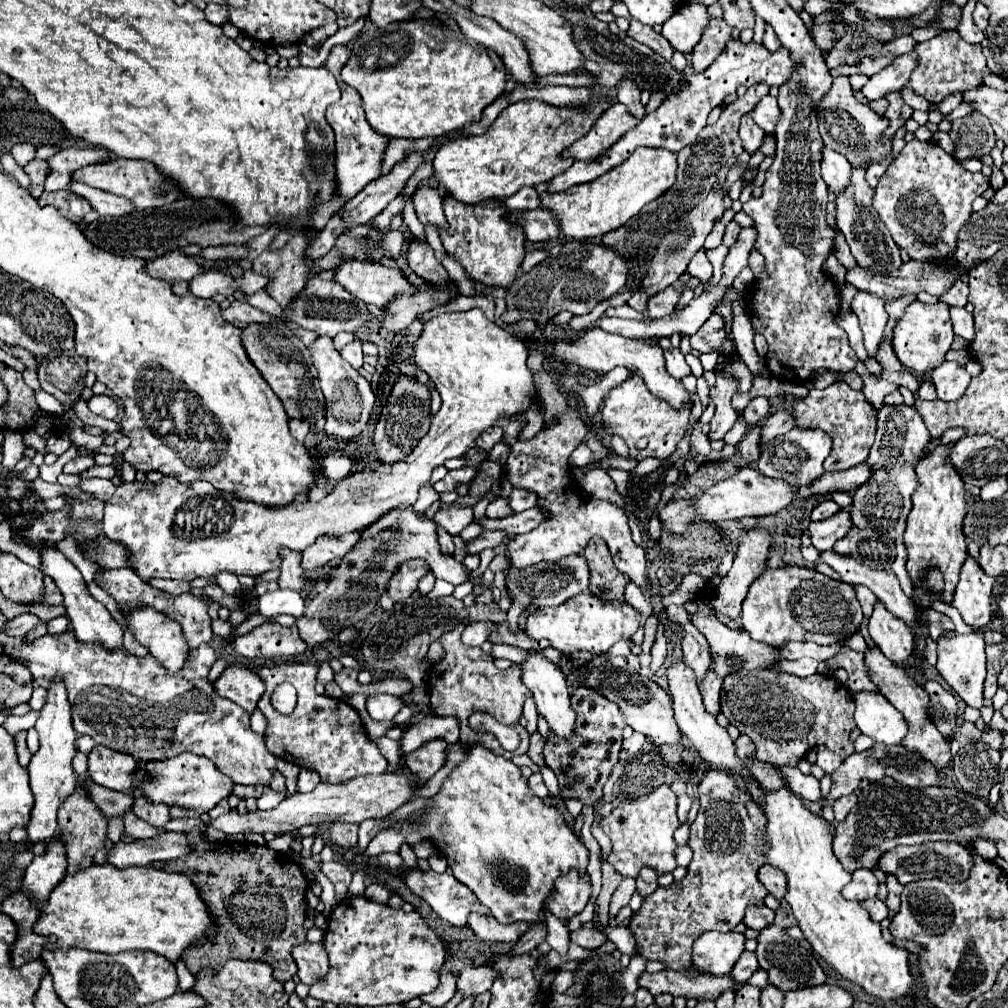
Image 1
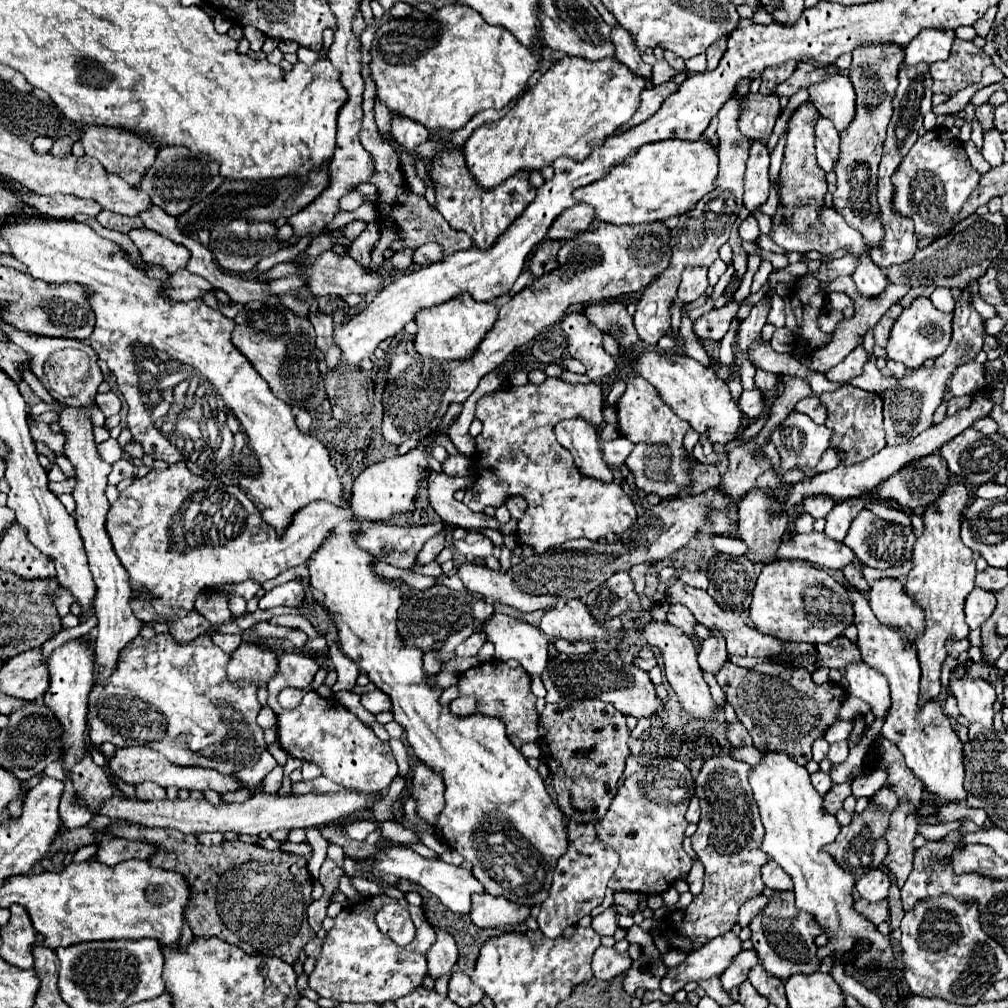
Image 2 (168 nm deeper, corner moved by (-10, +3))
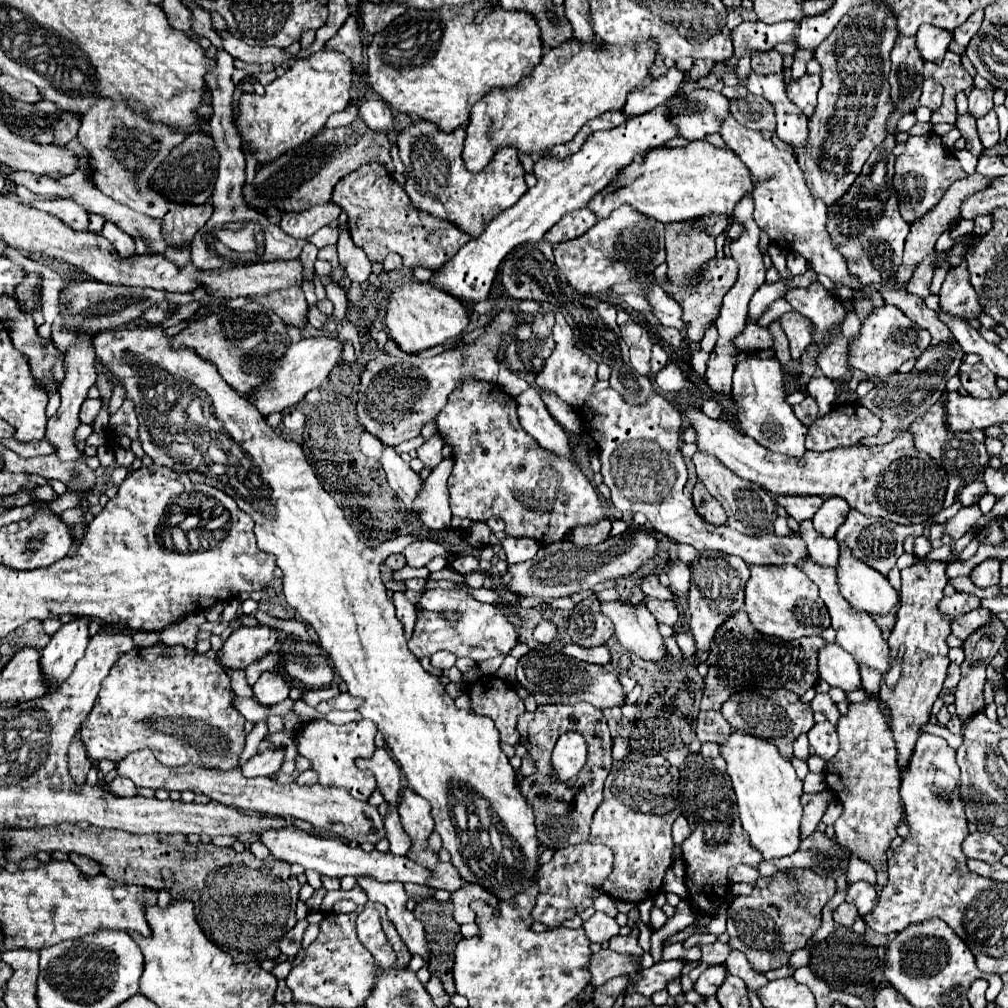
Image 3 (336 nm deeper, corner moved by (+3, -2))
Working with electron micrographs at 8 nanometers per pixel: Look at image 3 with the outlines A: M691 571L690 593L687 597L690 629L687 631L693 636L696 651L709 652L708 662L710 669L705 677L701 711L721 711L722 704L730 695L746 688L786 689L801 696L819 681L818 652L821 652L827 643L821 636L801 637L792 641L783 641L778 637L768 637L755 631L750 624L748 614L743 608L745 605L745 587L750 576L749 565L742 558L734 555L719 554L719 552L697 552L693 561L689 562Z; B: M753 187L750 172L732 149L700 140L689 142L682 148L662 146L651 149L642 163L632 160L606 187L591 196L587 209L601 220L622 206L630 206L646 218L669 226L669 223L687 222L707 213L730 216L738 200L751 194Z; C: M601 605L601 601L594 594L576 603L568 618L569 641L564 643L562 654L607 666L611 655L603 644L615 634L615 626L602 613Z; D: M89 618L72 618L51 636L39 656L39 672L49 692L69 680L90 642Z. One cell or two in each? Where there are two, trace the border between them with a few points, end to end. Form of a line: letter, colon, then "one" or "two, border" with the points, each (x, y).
A: two, border (743, 608), (732, 615), (716, 631), (709, 645), (709, 652)
B: one
C: two, border (569, 641), (586, 647), (602, 646)
D: one

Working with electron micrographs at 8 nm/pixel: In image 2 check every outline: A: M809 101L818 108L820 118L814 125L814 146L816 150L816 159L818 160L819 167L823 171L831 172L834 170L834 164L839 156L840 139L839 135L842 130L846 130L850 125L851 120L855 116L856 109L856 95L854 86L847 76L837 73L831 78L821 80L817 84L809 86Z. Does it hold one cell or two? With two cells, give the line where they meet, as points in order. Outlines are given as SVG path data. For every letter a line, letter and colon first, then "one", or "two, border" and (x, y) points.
A: two, border (820, 117), (826, 117), (839, 133)

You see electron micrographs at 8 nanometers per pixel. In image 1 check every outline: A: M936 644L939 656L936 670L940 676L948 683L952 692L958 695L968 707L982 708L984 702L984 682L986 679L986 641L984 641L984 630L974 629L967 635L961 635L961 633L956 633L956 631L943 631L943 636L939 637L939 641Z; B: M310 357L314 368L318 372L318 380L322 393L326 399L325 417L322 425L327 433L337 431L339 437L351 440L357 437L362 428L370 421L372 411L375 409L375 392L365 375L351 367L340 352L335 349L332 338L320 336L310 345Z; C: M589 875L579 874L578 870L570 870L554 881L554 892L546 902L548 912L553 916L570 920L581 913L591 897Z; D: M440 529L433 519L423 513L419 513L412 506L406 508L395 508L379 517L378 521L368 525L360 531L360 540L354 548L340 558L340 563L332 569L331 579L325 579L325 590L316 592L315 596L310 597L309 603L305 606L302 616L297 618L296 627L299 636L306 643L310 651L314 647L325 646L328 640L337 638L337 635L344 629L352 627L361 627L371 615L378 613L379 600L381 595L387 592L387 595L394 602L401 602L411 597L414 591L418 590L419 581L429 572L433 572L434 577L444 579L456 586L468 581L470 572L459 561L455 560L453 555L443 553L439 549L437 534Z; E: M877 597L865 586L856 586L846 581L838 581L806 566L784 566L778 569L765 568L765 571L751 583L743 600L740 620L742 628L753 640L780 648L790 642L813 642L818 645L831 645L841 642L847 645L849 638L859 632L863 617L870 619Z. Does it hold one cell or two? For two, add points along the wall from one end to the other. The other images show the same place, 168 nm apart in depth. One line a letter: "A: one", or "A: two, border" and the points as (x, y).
A: one
B: one
C: one
D: two, border (430, 571), (428, 563), (421, 557), (406, 560), (390, 577), (386, 591)
E: two, border (856, 586), (854, 588), (856, 599), (864, 616)

